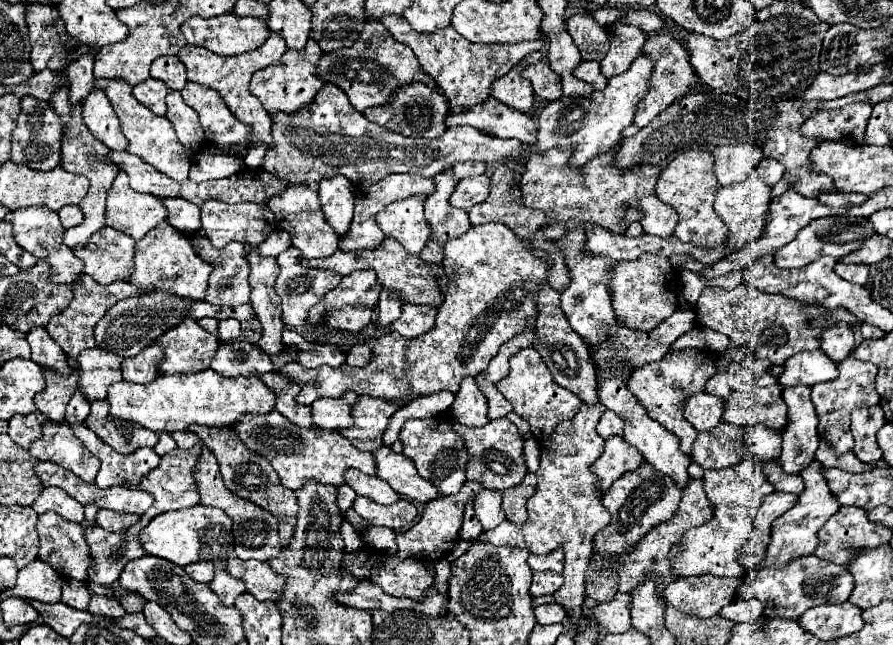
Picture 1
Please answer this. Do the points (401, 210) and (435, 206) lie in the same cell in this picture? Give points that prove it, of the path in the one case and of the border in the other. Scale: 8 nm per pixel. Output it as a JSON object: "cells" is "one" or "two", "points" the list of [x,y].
{"cells":"two","points":[[420,254],[431,235],[431,229],[424,209],[426,196]]}

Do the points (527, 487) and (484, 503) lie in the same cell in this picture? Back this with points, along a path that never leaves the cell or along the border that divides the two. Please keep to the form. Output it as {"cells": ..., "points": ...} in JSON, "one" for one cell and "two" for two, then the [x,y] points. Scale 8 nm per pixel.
{"cells":"two","points":[[501,490],[503,495],[502,507],[504,508],[506,514],[506,521]]}

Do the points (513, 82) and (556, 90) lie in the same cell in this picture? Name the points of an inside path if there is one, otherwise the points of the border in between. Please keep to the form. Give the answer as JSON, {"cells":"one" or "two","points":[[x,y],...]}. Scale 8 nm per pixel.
{"cells":"two","points":[[535,96],[532,84],[528,81],[528,79],[522,77],[522,71],[527,67],[527,64],[536,64],[542,60]]}

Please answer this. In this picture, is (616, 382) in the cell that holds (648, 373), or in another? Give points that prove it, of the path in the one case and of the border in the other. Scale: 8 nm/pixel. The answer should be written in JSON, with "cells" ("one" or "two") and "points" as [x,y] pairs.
{"cells":"two","points":[[670,352],[660,361],[644,363],[638,368],[633,368],[626,383],[628,391],[638,400],[640,405],[644,406],[646,413],[662,426]]}

